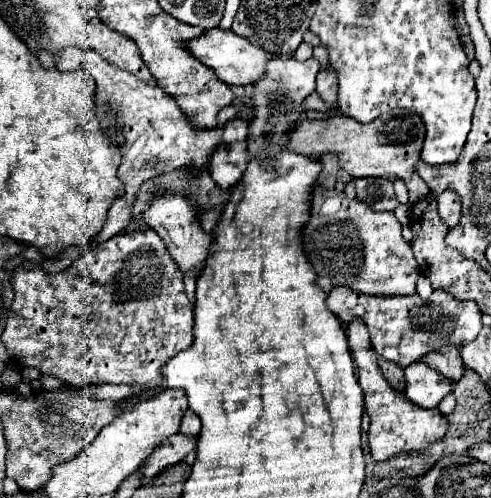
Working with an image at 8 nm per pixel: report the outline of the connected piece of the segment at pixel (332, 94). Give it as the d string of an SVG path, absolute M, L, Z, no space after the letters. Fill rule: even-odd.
M331 68L321 70L317 74L317 94L331 110L335 110L335 106L337 106L337 78Z

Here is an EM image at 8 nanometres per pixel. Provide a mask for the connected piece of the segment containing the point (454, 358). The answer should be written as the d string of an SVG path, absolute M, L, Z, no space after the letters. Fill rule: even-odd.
M447 344L447 346L439 348L439 350L431 350L421 360L427 366L435 368L437 372L441 372L449 380L459 380L463 376L463 370L465 370L461 354L459 354L459 348L453 346L453 344Z

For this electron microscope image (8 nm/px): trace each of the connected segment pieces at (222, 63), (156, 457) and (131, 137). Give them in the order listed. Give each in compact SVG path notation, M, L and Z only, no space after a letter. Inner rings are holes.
M221 28L205 30L199 38L193 38L187 44L187 48L205 66L213 68L217 78L221 78L221 82L225 82L229 86L233 86L233 84L243 84L243 86L255 84L265 74L265 66L267 66L269 58L273 58L273 54L269 54L269 52L253 46L251 42L247 42L247 38L233 34L233 30L221 30Z
M173 434L165 442L161 442L153 454L147 458L143 468L143 482L149 482L153 476L157 476L163 468L173 466L181 462L189 452L197 448L197 436L185 436L185 434Z
M67 48L67 50L61 50L57 54L55 62L57 62L59 72L71 72L71 70L83 68L95 80L95 116L97 116L105 136L109 140L117 142L121 148L123 158L121 158L121 166L119 166L117 174L125 186L125 192L113 200L113 204L107 212L107 220L103 224L103 230L99 232L94 242L86 248L69 247L58 259L48 259L40 263L43 270L51 274L67 269L81 255L91 252L95 246L109 240L111 236L115 236L123 230L123 226L131 220L129 206L131 206L133 196L135 196L137 188L141 186L141 182L145 182L153 176L159 176L163 172L171 172L175 168L183 168L183 166L191 166L191 164L197 168L205 166L211 160L211 154L221 144L223 124L227 120L235 118L235 108L225 106L217 114L215 128L197 128L197 126L193 126L191 118L187 118L187 114L179 110L177 102L173 102L173 98L169 98L169 94L165 94L159 86L149 86L149 84L141 82L131 72L125 72L125 70L105 62L105 58L101 58L93 50Z

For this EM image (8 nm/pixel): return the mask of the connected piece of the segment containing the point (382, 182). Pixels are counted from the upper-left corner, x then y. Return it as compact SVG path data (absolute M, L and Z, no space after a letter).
M355 178L353 180L357 198L373 210L395 210L397 200L393 194L393 182L385 178Z

